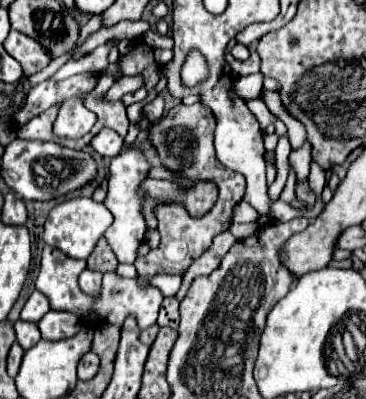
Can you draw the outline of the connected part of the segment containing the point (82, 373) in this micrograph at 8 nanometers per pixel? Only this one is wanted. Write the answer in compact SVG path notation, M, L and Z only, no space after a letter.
M92 352L86 358L82 358L82 362L78 364L78 378L80 380L92 380L96 376L98 368L100 368L100 358Z

